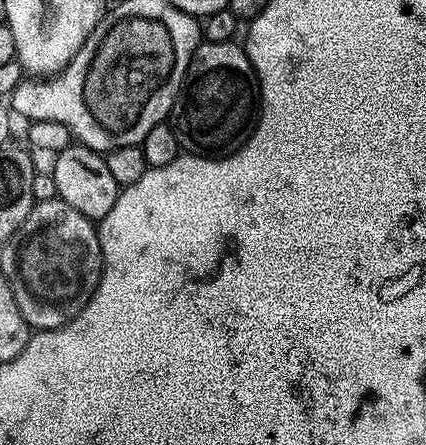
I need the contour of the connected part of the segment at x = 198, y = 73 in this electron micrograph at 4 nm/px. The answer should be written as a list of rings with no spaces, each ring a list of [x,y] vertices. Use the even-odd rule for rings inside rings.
[[[201,43],[184,75],[174,124],[180,143],[191,155],[219,158],[236,152],[252,134],[260,118],[260,86],[248,53],[239,43]]]

